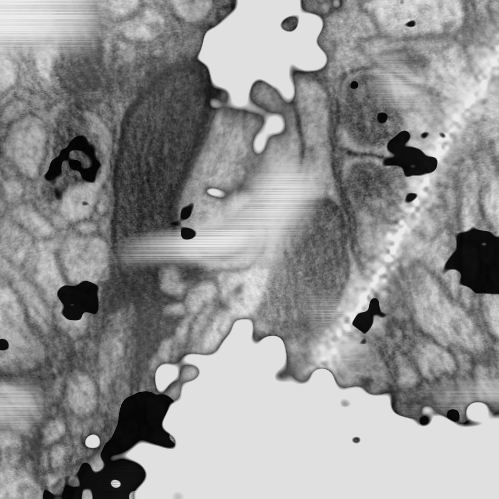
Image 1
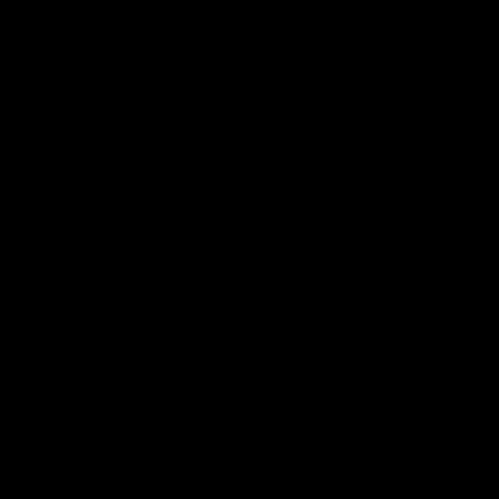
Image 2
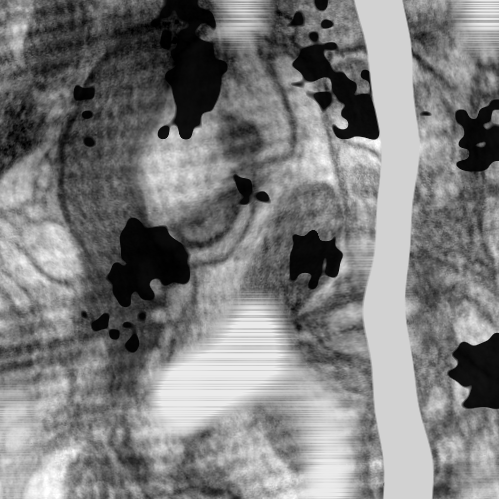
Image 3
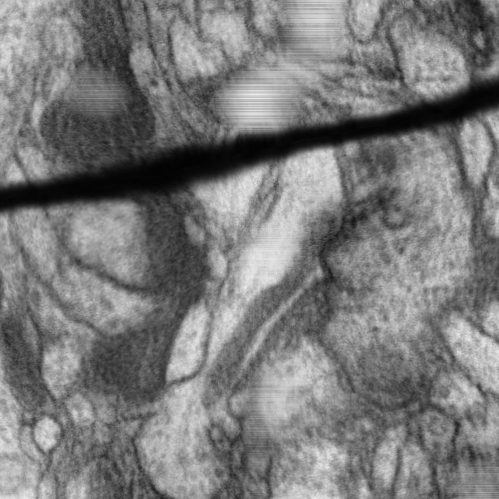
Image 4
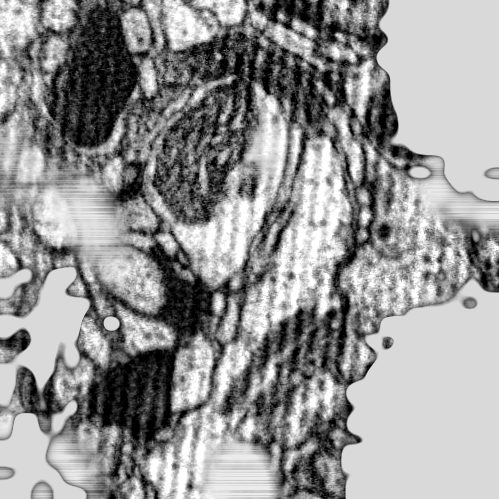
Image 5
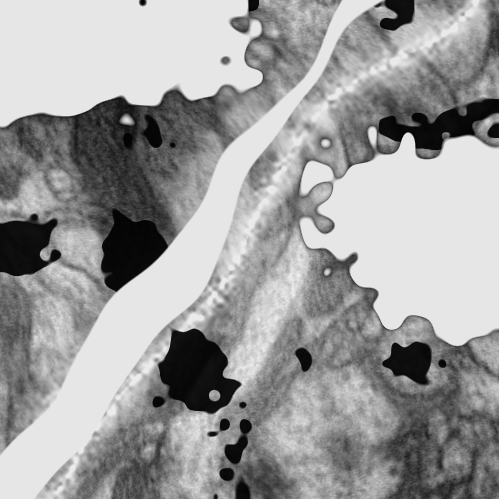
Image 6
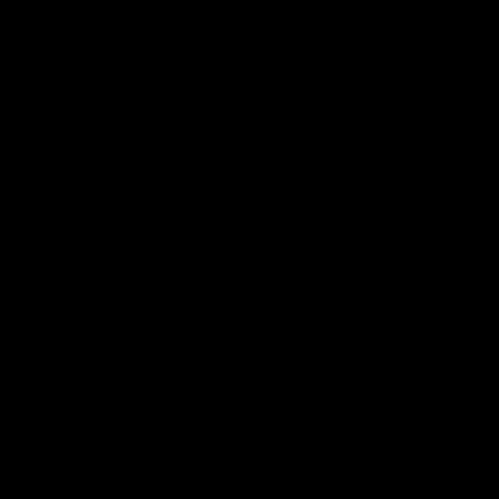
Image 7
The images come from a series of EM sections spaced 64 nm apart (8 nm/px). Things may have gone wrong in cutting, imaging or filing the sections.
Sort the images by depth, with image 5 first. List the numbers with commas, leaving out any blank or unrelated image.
5, 4, 6, 3, 1

